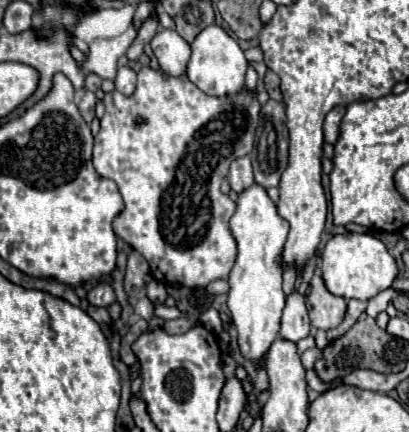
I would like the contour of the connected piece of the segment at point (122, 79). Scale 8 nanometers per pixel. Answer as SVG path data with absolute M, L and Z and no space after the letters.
M128 66L118 68L118 74L116 74L114 82L116 82L116 90L120 94L124 94L124 96L134 94L134 90L136 90L136 72Z

